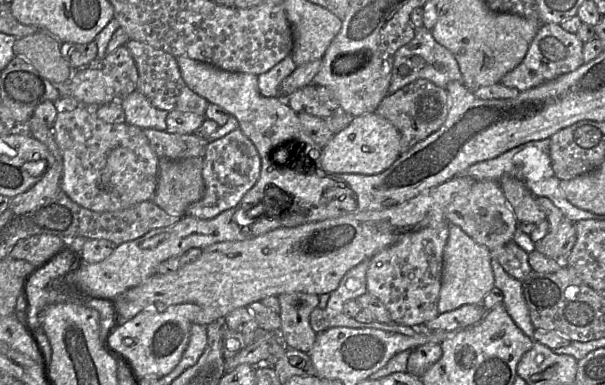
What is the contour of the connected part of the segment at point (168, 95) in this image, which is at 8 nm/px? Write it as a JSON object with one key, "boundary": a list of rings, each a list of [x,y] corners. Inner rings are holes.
{"boundary":[[[128,40],[125,46],[133,57],[137,70],[138,81],[136,89],[142,93],[150,103],[161,110],[191,112],[204,115],[209,102],[194,93],[184,82],[177,64],[176,57],[162,50],[135,40]]]}

